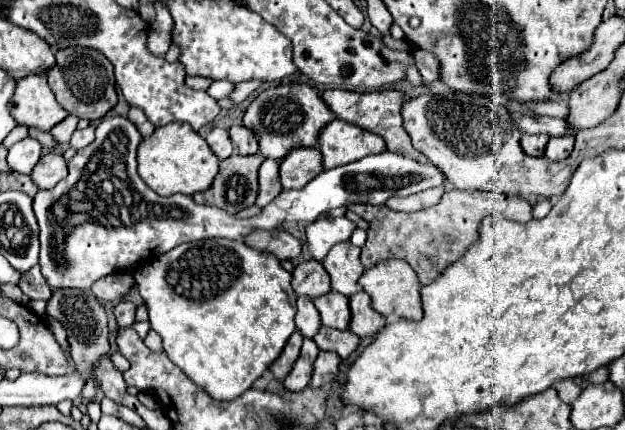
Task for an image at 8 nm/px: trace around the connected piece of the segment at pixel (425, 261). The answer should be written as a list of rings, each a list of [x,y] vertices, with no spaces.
[[[447,190],[439,204],[407,214],[395,212],[387,206],[371,206],[371,204],[351,204],[349,210],[365,218],[371,228],[367,230],[367,242],[361,248],[361,262],[365,268],[371,268],[375,262],[389,258],[403,258],[417,272],[421,284],[433,282],[447,264],[459,260],[465,250],[477,240],[481,218],[493,214],[495,210],[507,210],[507,218],[517,222],[531,220],[531,204],[521,196],[498,194],[493,192],[467,190]]]

